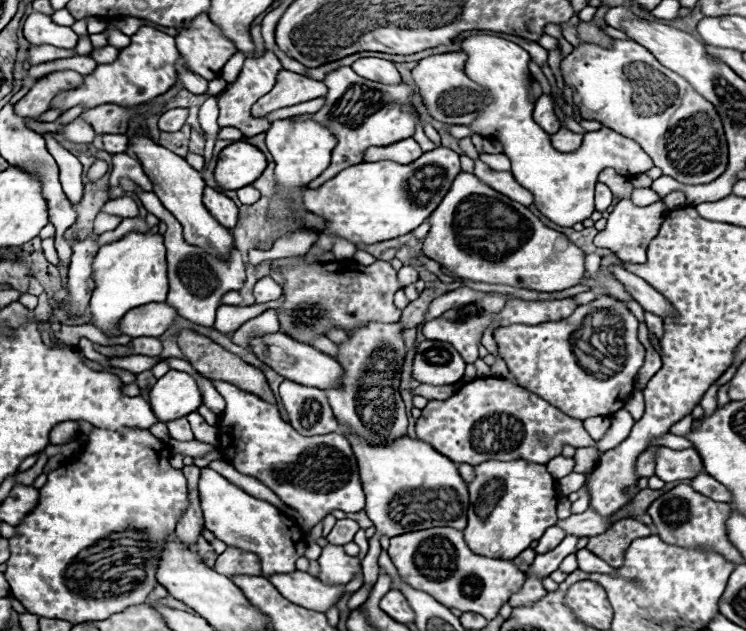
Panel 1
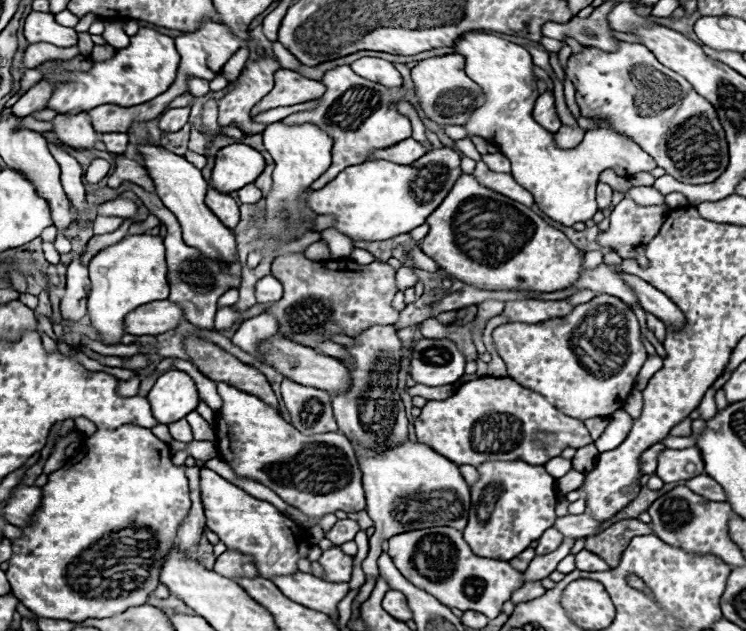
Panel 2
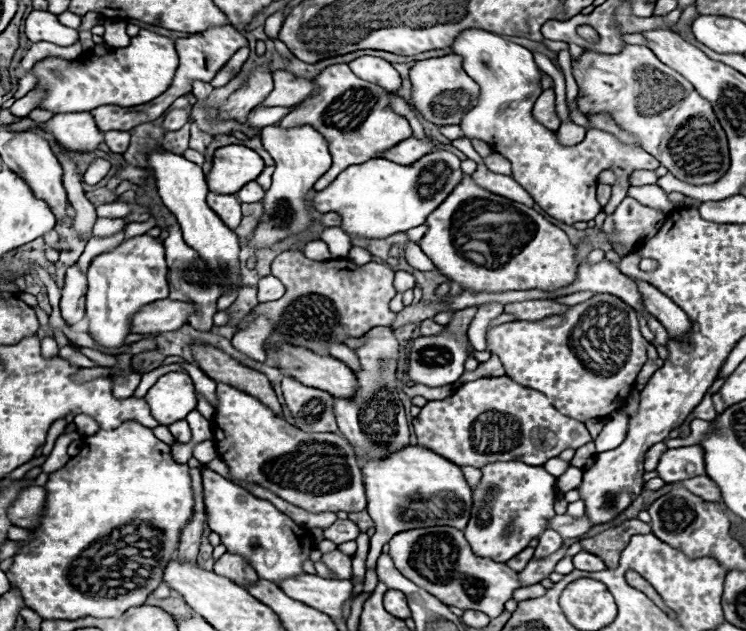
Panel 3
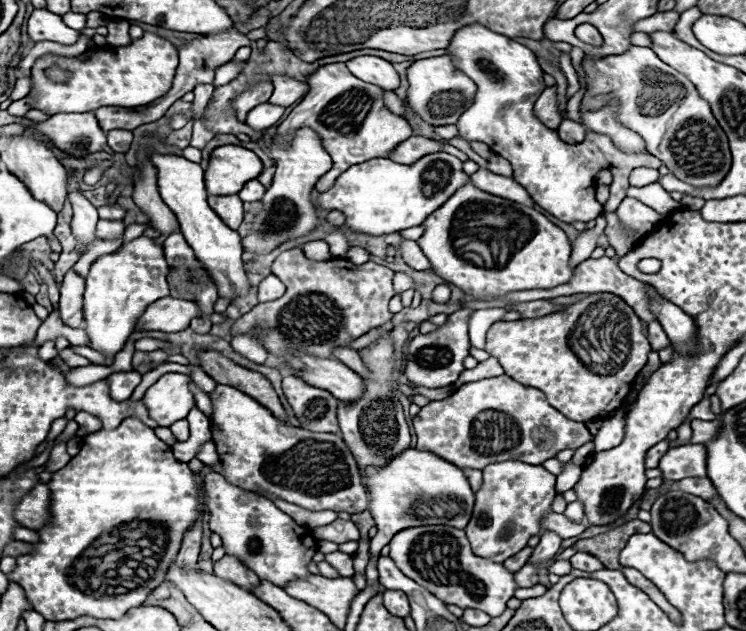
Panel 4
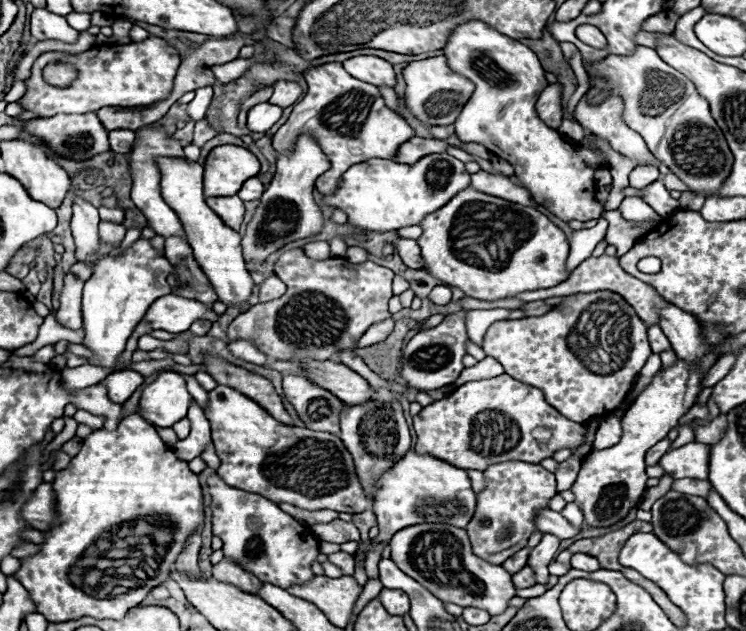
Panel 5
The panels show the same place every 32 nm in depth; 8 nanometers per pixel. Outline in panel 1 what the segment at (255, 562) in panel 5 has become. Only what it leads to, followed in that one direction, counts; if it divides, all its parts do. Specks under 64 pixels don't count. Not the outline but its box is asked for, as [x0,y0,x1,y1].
[200,468,306,578]

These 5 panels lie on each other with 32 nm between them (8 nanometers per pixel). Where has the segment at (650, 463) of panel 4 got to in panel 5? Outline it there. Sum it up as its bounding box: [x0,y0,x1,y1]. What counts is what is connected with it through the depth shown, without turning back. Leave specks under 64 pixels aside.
[646,438,672,464]

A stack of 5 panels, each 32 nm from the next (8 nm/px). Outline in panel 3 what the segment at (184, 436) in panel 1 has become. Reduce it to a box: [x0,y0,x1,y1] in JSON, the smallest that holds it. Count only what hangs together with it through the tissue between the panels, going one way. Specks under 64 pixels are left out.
[170,420,190,442]

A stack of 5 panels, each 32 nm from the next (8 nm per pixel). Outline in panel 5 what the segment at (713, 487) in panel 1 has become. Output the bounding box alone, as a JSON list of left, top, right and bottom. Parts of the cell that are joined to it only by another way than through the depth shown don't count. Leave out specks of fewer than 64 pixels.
[672,478,710,498]

